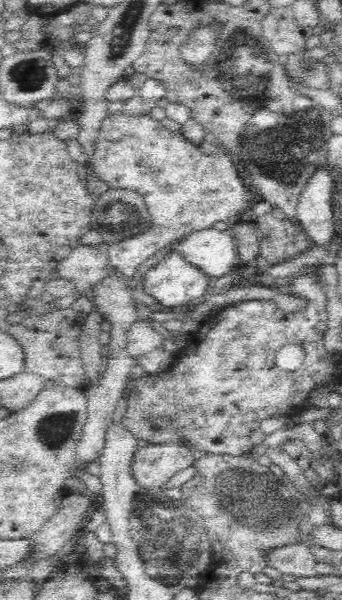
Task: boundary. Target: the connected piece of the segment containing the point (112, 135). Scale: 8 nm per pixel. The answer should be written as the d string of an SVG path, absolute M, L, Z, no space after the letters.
M118 112L104 119L92 155L92 170L98 180L104 181L112 189L129 189L140 193L148 206L153 224L149 231L107 244L110 265L129 278L146 259L155 253L164 253L167 247L172 248L176 241L190 233L212 229L217 222L232 223L249 218L250 209L258 200L254 191L244 185L244 179L240 177L231 156L221 150L211 156L205 155L180 131L169 130L150 114L134 116Z

